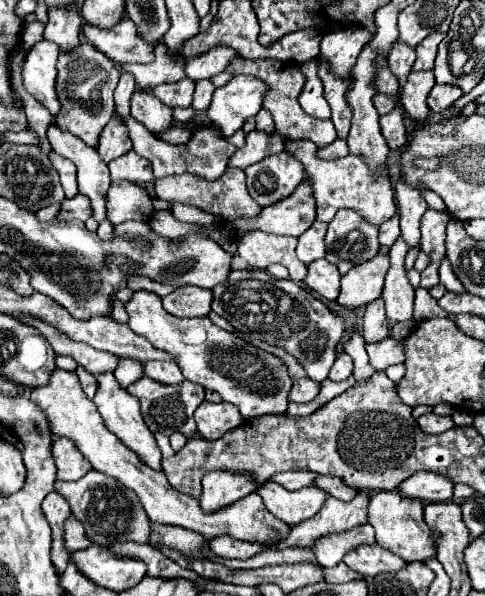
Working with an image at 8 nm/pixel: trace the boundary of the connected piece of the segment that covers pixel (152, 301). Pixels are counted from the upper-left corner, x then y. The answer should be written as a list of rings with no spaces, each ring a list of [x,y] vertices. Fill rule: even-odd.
[[[136,291],[130,303],[126,303],[126,311],[130,315],[128,325],[134,333],[148,339],[156,349],[170,353],[188,381],[216,391],[222,401],[236,405],[244,419],[286,411],[292,381],[280,357],[216,327],[208,317],[174,317],[162,309],[160,297],[148,291]]]

